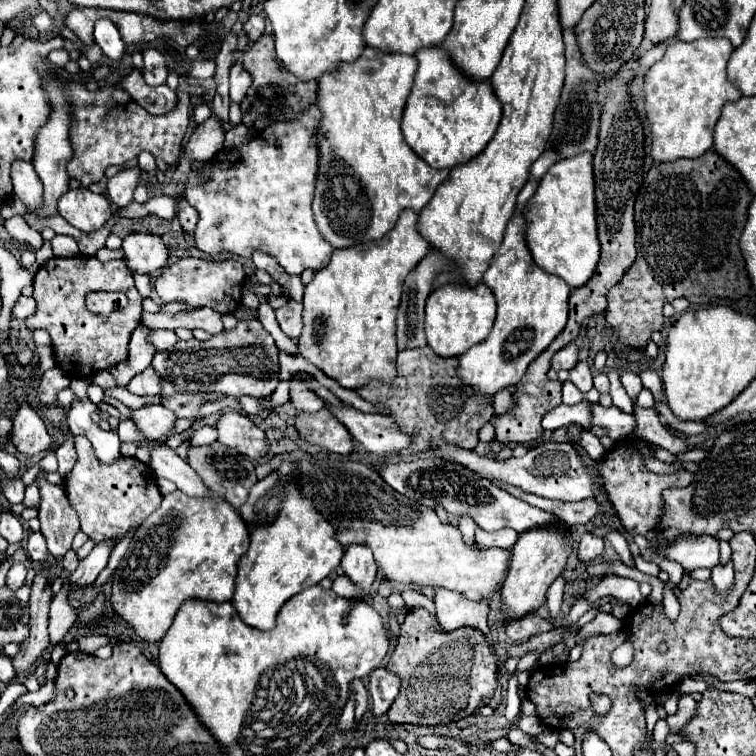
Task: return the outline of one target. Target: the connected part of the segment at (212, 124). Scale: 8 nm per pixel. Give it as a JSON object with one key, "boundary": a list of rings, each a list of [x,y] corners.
{"boundary":[[[218,117],[206,119],[198,125],[184,147],[184,155],[190,161],[210,161],[224,147],[224,125]]]}

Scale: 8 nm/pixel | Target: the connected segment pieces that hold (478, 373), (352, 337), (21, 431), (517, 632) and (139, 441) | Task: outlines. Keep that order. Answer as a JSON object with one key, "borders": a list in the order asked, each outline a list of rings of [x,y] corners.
{"borders":[[[[529,179],[518,195],[516,213],[508,223],[504,241],[484,275],[484,283],[492,289],[498,315],[490,335],[458,357],[458,377],[464,385],[472,387],[484,401],[494,403],[494,395],[510,385],[516,385],[526,373],[528,365],[556,339],[568,321],[568,295],[570,287],[556,275],[544,273],[532,259],[524,241],[522,207],[536,193],[538,182]]],[[[404,211],[396,227],[378,241],[362,243],[350,249],[336,249],[328,267],[314,273],[314,279],[304,287],[304,329],[298,337],[298,353],[316,365],[322,373],[338,381],[344,389],[360,389],[372,379],[390,385],[396,377],[396,311],[400,305],[404,277],[418,265],[418,261],[430,251],[428,243],[422,241],[416,231],[418,215],[414,211]]],[[[26,403],[14,417],[12,443],[24,455],[36,455],[54,447],[54,437],[48,433],[40,415]]],[[[526,615],[518,621],[510,621],[510,623],[504,625],[504,631],[508,633],[508,637],[512,641],[518,641],[518,643],[522,643],[524,639],[528,641],[532,635],[544,633],[544,631],[550,631],[550,629],[554,629],[554,625],[548,619],[542,619],[542,623],[540,623],[538,615]]],[[[124,419],[120,422],[117,433],[120,435],[120,441],[134,441],[136,445],[146,445],[148,443],[148,441],[142,439],[142,435],[138,433],[136,425],[130,419]]]]}

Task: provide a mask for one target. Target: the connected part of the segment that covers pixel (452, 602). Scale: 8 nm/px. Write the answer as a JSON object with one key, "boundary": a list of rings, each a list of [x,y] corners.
{"boundary":[[[436,589],[436,617],[444,631],[456,631],[460,627],[474,627],[482,633],[490,633],[488,629],[488,601],[470,601],[460,593],[448,589]]]}

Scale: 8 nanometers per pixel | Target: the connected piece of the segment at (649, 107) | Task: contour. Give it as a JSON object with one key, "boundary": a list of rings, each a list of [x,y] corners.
{"boundary":[[[680,39],[668,43],[664,57],[654,63],[644,77],[644,103],[646,117],[652,129],[652,159],[660,163],[676,161],[680,157],[700,157],[712,149],[712,129],[726,103],[738,101],[740,91],[726,77],[726,63],[732,55],[732,43],[726,39],[696,39],[694,43],[684,43]]]}

